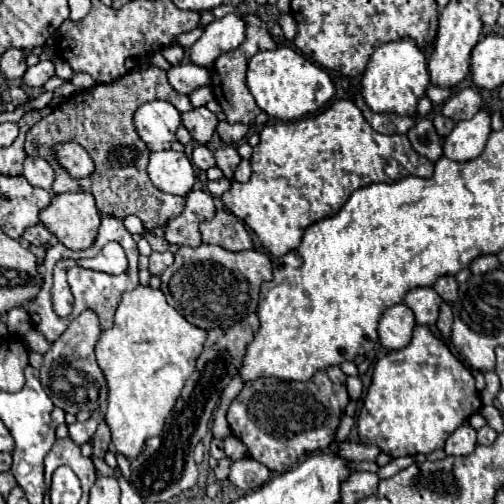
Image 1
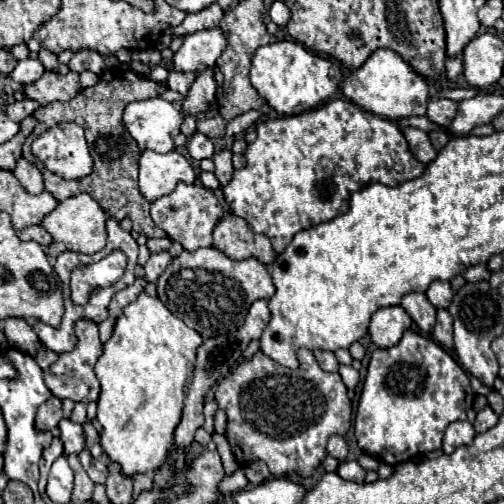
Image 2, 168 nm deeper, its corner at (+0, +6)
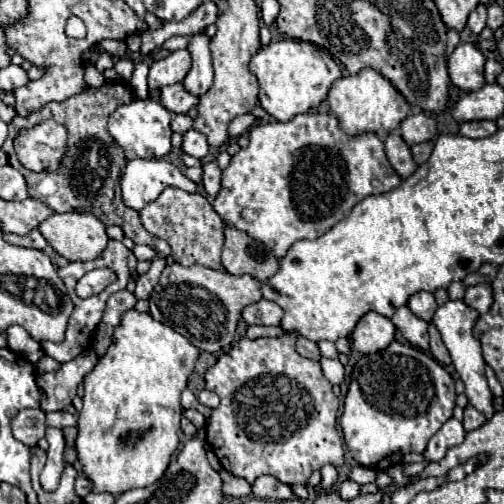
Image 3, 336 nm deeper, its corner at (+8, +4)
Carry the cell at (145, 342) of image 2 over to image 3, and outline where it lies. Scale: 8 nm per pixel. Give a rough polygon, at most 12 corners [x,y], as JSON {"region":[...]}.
{"region":[[136,308],[84,376],[94,492],[154,484],[198,348]]}

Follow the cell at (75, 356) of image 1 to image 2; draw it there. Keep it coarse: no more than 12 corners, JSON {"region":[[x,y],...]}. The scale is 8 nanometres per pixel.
{"region":[[76,322],[78,346],[44,372],[50,392],[72,402],[98,400],[94,364],[98,324]]}

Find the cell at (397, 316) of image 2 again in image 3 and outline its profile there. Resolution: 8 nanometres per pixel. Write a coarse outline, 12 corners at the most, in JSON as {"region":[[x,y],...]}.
{"region":[[368,312],[352,332],[358,352],[384,350],[396,326],[382,314]]}

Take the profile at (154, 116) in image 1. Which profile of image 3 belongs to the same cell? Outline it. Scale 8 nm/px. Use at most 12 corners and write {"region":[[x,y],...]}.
{"region":[[158,100],[110,114],[108,132],[128,160],[172,148],[172,114]]}

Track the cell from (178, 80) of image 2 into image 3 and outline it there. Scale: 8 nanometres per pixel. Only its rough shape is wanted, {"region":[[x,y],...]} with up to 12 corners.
{"region":[[182,84],[160,90],[160,104],[174,114],[196,108]]}

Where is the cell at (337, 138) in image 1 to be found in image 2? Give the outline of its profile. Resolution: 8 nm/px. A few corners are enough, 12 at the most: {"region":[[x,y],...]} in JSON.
{"region":[[332,100],[260,122],[222,190],[278,254],[374,182],[424,172]]}

